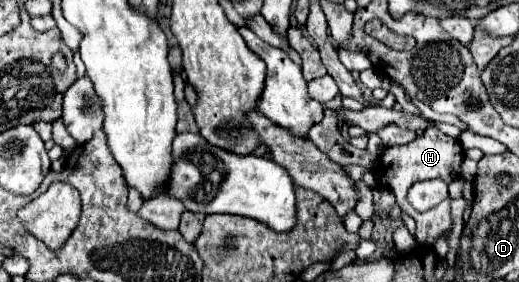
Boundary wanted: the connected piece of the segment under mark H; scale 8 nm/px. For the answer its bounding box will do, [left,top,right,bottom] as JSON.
[373,128,463,194]

